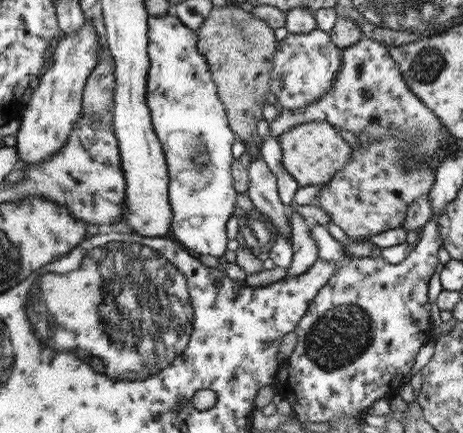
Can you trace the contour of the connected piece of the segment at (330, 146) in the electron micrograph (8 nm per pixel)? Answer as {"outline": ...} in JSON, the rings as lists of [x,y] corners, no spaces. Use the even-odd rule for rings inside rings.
{"outline":[[[324,120],[305,122],[290,128],[276,140],[283,151],[283,167],[297,181],[299,188],[329,183],[351,159],[353,148],[335,131],[335,126]]]}

